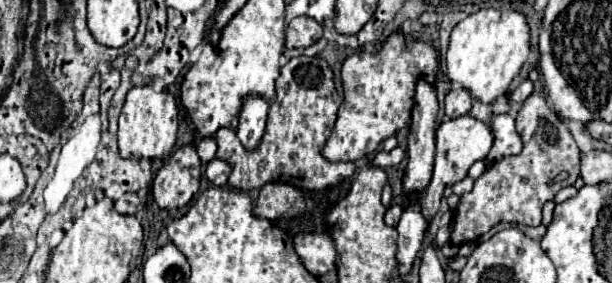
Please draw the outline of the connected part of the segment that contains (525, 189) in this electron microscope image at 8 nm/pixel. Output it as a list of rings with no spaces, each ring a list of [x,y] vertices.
[[[531,94],[521,104],[517,114],[517,132],[523,136],[525,144],[521,154],[491,164],[491,168],[475,180],[473,190],[459,198],[451,230],[453,244],[475,242],[499,222],[539,226],[543,204],[553,200],[561,188],[575,184],[579,178],[579,148],[545,96]]]

